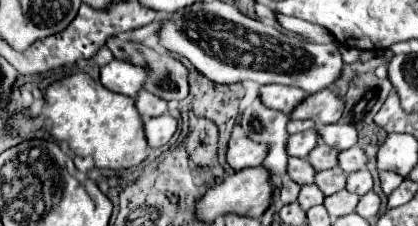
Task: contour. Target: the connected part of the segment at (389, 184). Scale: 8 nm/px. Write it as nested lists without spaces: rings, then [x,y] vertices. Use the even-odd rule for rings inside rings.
[[[390,171],[380,173],[380,187],[382,187],[384,195],[390,195],[400,183],[402,183],[402,177],[398,173],[390,173]]]

